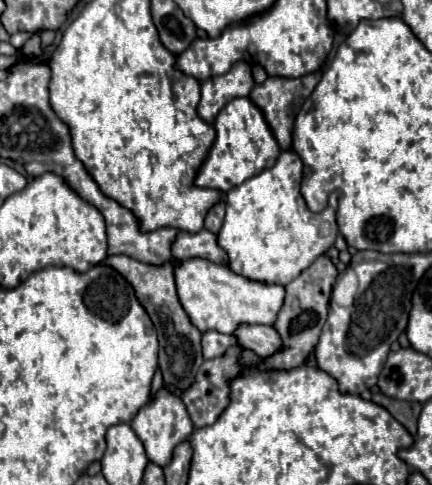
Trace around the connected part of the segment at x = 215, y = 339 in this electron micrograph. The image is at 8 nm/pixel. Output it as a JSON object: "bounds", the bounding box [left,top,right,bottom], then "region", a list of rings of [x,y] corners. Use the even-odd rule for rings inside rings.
{"bounds":[202,331,236,359],"region":[[[206,331],[202,335],[202,355],[204,355],[204,359],[212,359],[212,357],[224,355],[224,351],[230,345],[236,345],[236,339],[230,337],[230,335],[216,333],[216,331]]]}

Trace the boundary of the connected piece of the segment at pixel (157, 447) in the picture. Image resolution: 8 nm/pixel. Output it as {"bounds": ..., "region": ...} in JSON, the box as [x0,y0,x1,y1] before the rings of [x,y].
{"bounds":[130,387,194,465],"region":[[[162,387],[160,391],[154,393],[152,401],[148,401],[148,405],[144,405],[136,415],[134,419],[130,421],[130,427],[134,429],[134,433],[138,435],[138,439],[144,443],[144,449],[146,449],[146,455],[152,463],[156,465],[166,465],[170,459],[172,459],[172,449],[190,437],[190,433],[194,431],[194,425],[188,417],[188,411],[186,411],[186,405],[182,403],[180,397],[176,397],[170,389]]]}

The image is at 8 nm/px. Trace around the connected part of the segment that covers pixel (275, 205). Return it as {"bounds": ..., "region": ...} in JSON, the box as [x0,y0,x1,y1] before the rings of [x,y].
{"bounds":[218,151,338,287],"region":[[[284,151],[284,153],[278,157],[278,163],[276,163],[274,167],[262,171],[260,175],[250,177],[248,181],[244,181],[242,185],[238,185],[238,187],[234,187],[234,189],[230,189],[230,191],[226,193],[226,219],[224,219],[224,225],[222,225],[220,233],[218,233],[218,245],[228,253],[228,267],[230,267],[234,273],[238,273],[238,275],[242,275],[242,277],[246,277],[246,279],[250,279],[250,281],[260,281],[260,283],[266,283],[266,285],[282,285],[282,287],[284,287],[284,285],[288,285],[290,281],[294,281],[304,269],[308,269],[320,255],[324,255],[324,253],[334,245],[336,235],[338,235],[336,223],[334,223],[334,227],[330,229],[328,235],[322,235],[322,223],[326,221],[326,217],[324,217],[324,213],[312,213],[312,211],[306,207],[306,201],[304,201],[304,197],[302,197],[302,193],[300,193],[300,179],[302,179],[302,161],[300,161],[300,157],[298,157],[294,151]]]}

